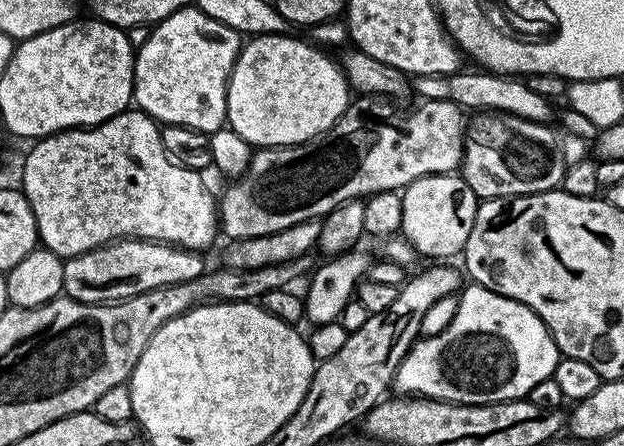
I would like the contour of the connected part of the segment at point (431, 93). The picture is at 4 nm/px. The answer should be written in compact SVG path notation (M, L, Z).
M458 71L447 75L416 75L412 78L411 87L420 98L431 100L449 100L467 111L503 111L508 115L523 117L525 120L548 124L551 120L552 102L541 94L531 90L529 85L515 77L504 77L492 72L474 71L464 73Z

